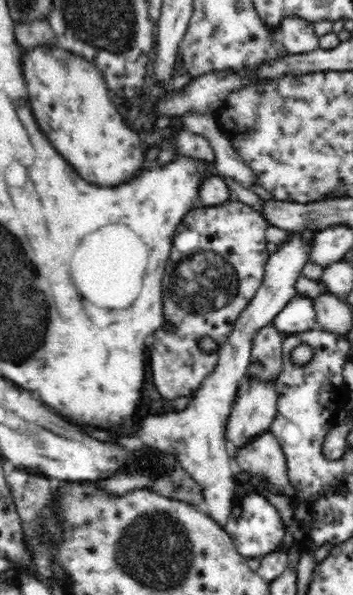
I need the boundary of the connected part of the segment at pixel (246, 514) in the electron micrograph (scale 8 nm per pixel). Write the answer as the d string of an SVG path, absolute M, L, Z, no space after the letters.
M252 492L247 494L239 505L232 507L231 515L223 527L231 536L235 549L247 559L261 558L275 548L283 545L285 530L277 508L265 496Z

